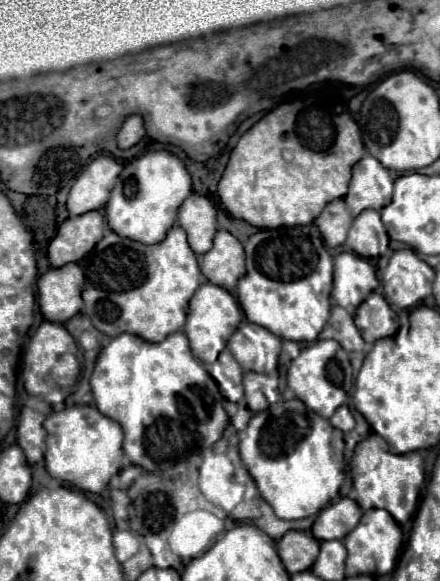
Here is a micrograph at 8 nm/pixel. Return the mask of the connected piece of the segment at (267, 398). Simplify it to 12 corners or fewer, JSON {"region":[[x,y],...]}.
{"region":[[243,377],[250,412],[262,412],[280,396],[278,378]]}

